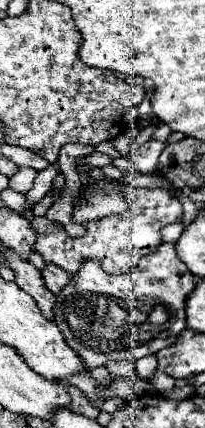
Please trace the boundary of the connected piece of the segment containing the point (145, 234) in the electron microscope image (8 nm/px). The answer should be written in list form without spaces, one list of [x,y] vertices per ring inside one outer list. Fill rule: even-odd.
[[[117,183],[119,191],[123,193],[125,201],[129,203],[125,213],[119,215],[107,215],[97,221],[87,221],[85,235],[83,237],[71,237],[65,229],[61,229],[57,223],[49,221],[47,217],[33,217],[29,223],[37,231],[37,241],[33,249],[43,257],[43,261],[49,265],[57,265],[65,269],[67,273],[75,275],[77,267],[81,267],[83,261],[97,259],[101,261],[101,267],[105,273],[111,275],[123,275],[129,273],[143,255],[149,255],[155,251],[163,239],[161,229],[169,223],[181,221],[183,217],[183,205],[181,201],[167,189],[141,189],[127,183]]]

